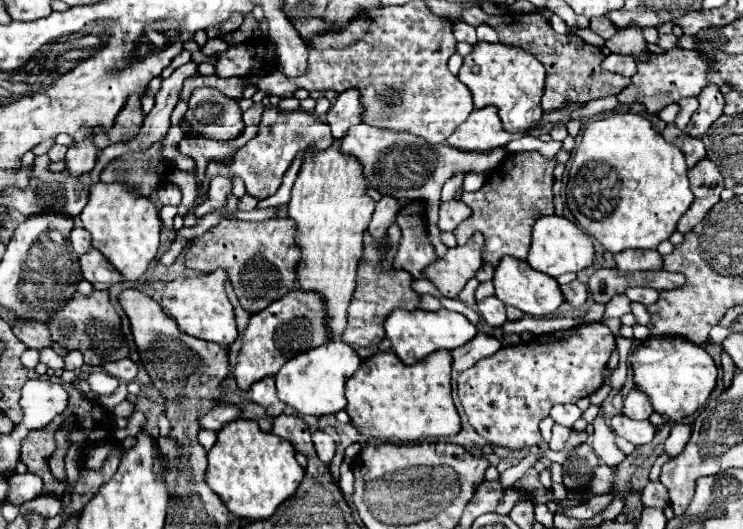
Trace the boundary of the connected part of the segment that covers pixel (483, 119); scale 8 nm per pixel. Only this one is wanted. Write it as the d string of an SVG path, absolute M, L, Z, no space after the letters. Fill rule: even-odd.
M495 107L473 109L465 123L461 123L455 133L447 139L451 147L461 151L491 151L495 147L507 147L507 143L515 139L513 133L507 133L501 127L501 119Z

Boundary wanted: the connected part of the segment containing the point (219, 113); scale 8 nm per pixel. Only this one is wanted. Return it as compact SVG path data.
M211 87L193 91L193 95L189 97L189 109L183 119L185 123L189 123L189 127L197 127L197 135L203 139L235 139L245 127L237 101Z

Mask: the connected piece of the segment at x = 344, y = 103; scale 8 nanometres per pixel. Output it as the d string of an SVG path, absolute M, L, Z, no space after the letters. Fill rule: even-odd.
M357 89L343 91L327 113L327 123L333 131L333 137L339 139L349 131L349 127L361 123L361 115L363 115L361 93Z

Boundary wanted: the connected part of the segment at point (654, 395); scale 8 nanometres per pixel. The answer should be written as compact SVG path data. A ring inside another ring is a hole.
M645 339L633 349L631 367L637 389L649 395L657 413L673 421L693 415L717 383L717 365L711 355L701 345L685 343L685 339Z

